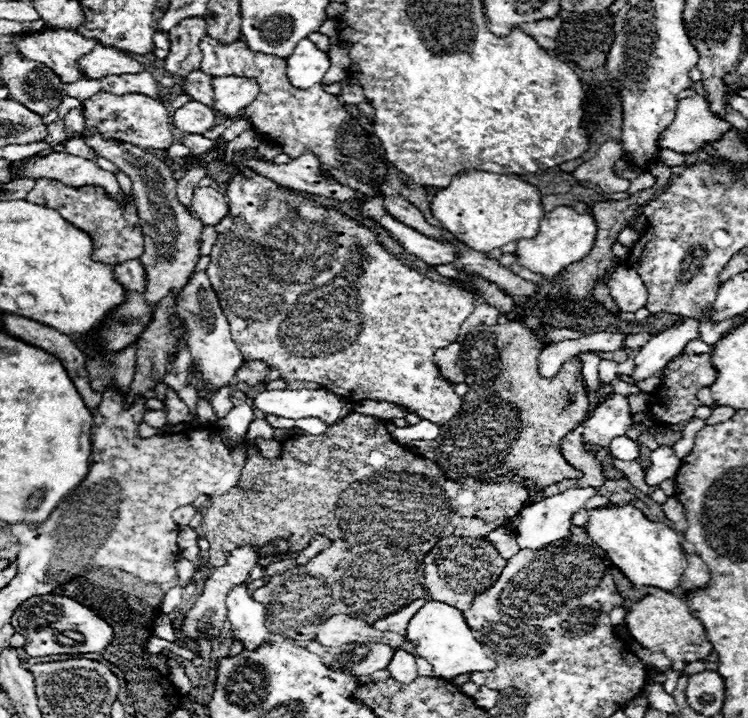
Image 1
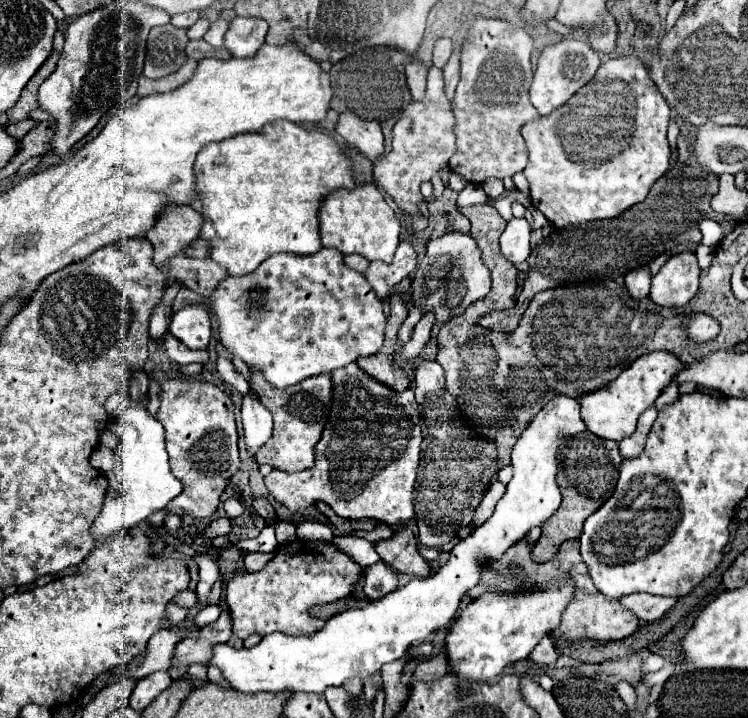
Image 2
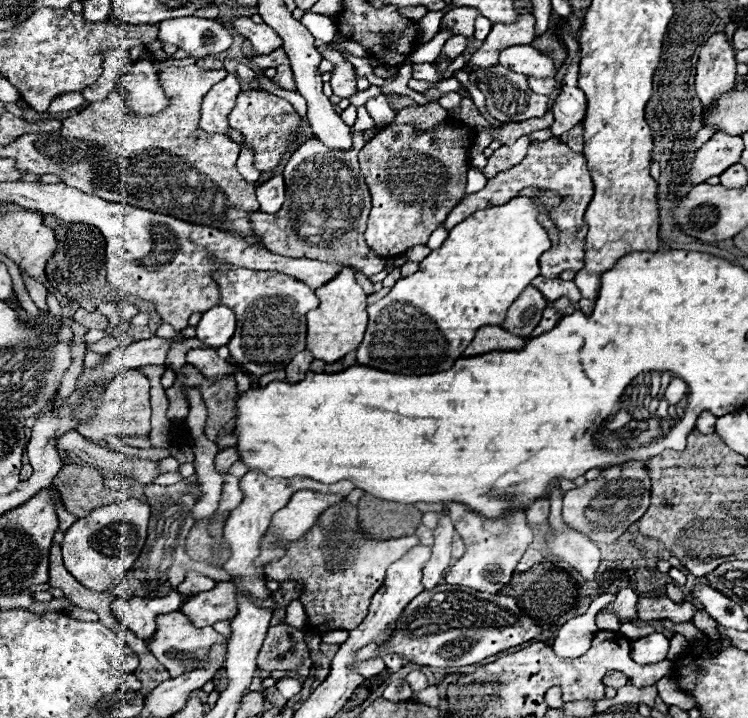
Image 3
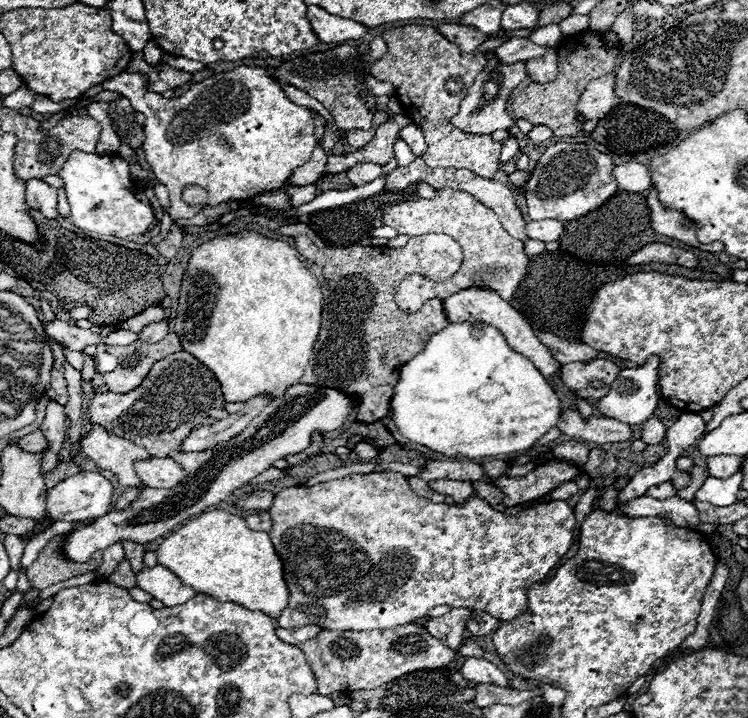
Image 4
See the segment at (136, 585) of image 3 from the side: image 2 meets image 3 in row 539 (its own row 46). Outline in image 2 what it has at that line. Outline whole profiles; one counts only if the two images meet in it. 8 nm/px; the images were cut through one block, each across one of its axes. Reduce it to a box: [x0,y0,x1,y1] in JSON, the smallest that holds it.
[144,24,188,78]

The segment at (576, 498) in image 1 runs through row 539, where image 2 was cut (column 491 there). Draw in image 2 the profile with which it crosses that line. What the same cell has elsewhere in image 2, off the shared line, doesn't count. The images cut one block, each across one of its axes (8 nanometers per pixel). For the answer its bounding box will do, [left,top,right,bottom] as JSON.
[208,396,586,694]

